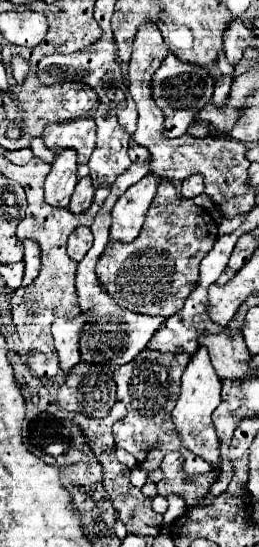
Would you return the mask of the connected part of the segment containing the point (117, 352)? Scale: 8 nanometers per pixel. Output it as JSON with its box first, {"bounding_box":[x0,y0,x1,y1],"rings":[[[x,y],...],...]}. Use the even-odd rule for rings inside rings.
{"bounding_box":[77,163,159,365],"rings":[[[133,163],[126,172],[117,177],[117,181],[111,187],[111,193],[107,197],[107,201],[101,205],[99,213],[95,215],[91,231],[93,231],[93,245],[87,251],[87,255],[79,261],[77,265],[77,295],[79,295],[79,305],[81,311],[91,311],[93,319],[87,321],[87,325],[83,327],[83,339],[81,339],[81,359],[87,363],[109,363],[109,365],[123,365],[133,361],[149,343],[149,339],[153,337],[153,327],[159,327],[159,317],[149,317],[149,315],[137,315],[131,313],[123,307],[119,307],[109,293],[103,293],[103,289],[97,283],[97,275],[95,275],[95,265],[107,245],[107,237],[109,237],[109,227],[111,227],[111,209],[115,205],[115,201],[123,195],[125,189],[129,189],[144,176],[149,173],[146,165],[137,165]]]}

